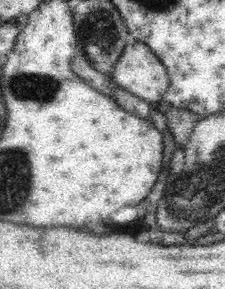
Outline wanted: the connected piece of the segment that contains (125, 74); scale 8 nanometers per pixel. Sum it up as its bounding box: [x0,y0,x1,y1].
[110,41,170,107]

